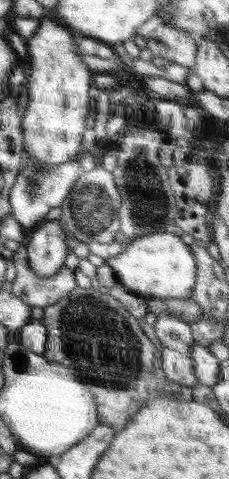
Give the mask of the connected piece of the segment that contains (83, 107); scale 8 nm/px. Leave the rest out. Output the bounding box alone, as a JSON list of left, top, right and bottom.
[22,19,93,167]

